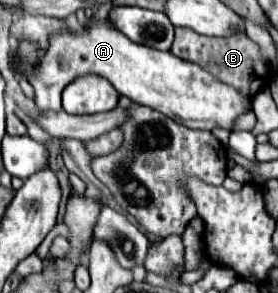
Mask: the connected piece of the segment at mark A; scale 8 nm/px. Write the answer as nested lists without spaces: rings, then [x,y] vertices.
[[[109,19],[91,21],[83,29],[63,29],[51,33],[49,47],[43,51],[41,59],[33,67],[33,73],[29,75],[37,107],[61,111],[63,89],[71,81],[85,75],[99,75],[107,79],[121,95],[133,99],[133,103],[149,105],[189,129],[211,131],[213,127],[225,127],[231,131],[235,117],[239,117],[247,107],[245,99],[233,87],[219,83],[199,65],[187,63],[171,51],[157,51],[153,47],[133,43],[117,31]]]

